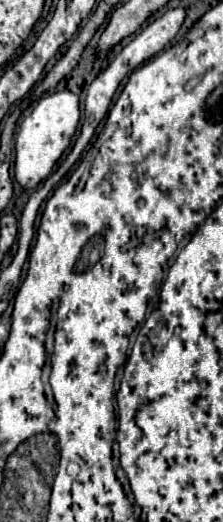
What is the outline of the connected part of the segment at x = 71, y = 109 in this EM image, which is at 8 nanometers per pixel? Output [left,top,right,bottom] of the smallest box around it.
[16,90,80,190]

